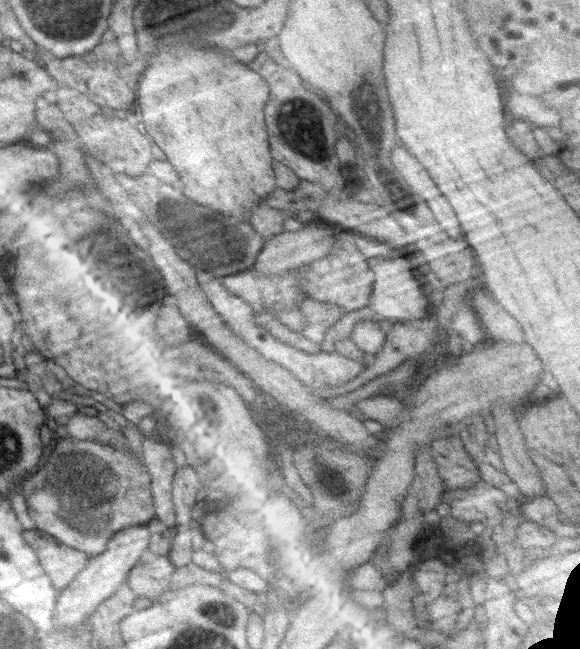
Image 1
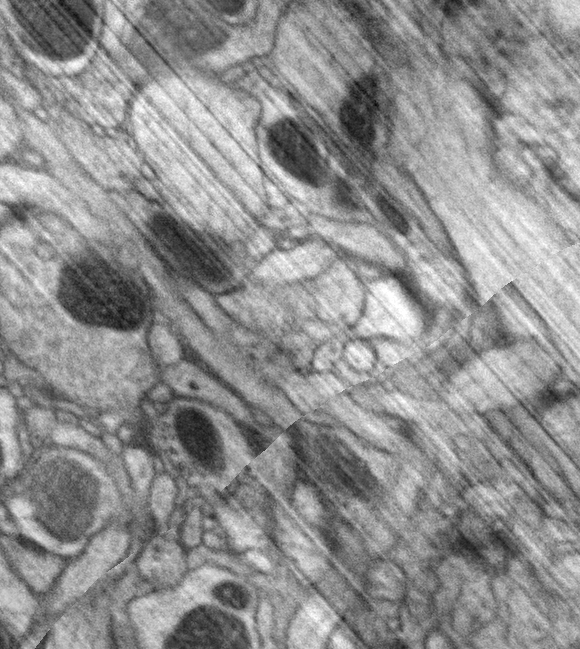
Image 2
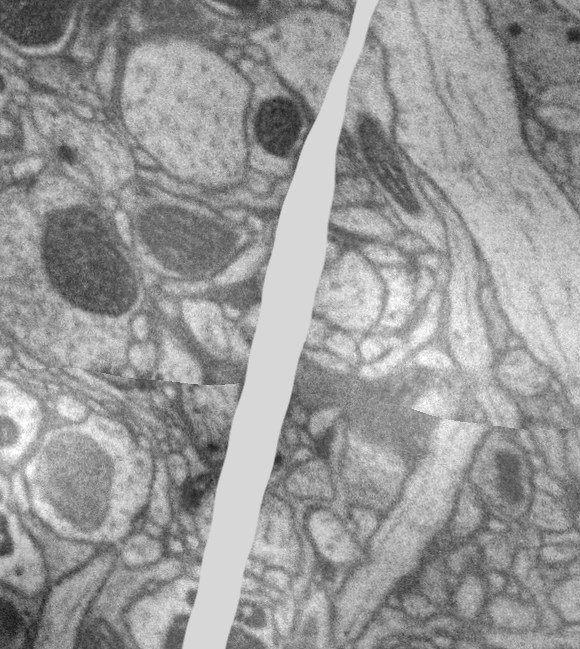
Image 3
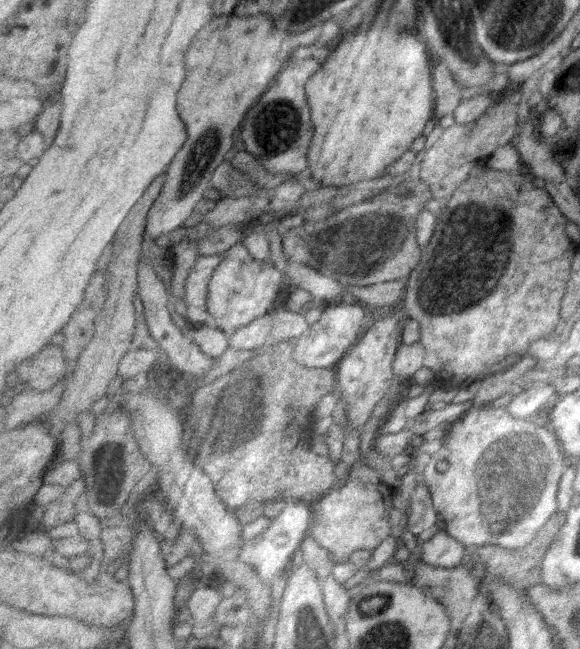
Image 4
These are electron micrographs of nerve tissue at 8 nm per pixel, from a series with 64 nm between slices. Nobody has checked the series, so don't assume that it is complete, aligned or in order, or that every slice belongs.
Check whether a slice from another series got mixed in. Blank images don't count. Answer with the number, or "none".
none

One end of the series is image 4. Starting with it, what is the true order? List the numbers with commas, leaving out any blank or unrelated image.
4, 3, 1, 2

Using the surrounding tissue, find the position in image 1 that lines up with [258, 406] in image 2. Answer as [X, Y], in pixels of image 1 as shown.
[267, 387]

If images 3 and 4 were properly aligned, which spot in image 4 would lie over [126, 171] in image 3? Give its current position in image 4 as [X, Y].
[426, 174]

